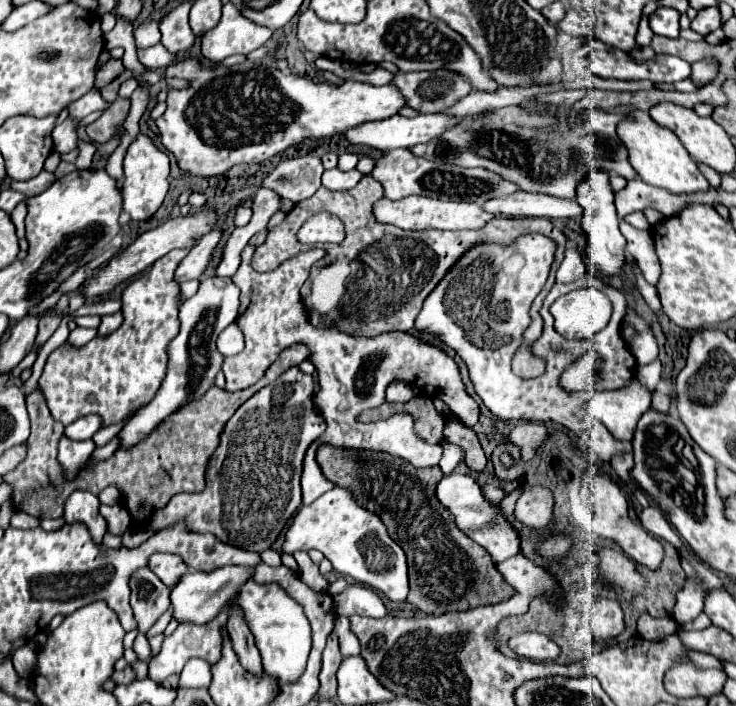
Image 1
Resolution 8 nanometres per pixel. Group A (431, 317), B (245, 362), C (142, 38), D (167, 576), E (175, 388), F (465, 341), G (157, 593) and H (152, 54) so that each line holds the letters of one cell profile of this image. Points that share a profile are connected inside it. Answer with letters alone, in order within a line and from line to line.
A F
B
C
D
E
G
H

